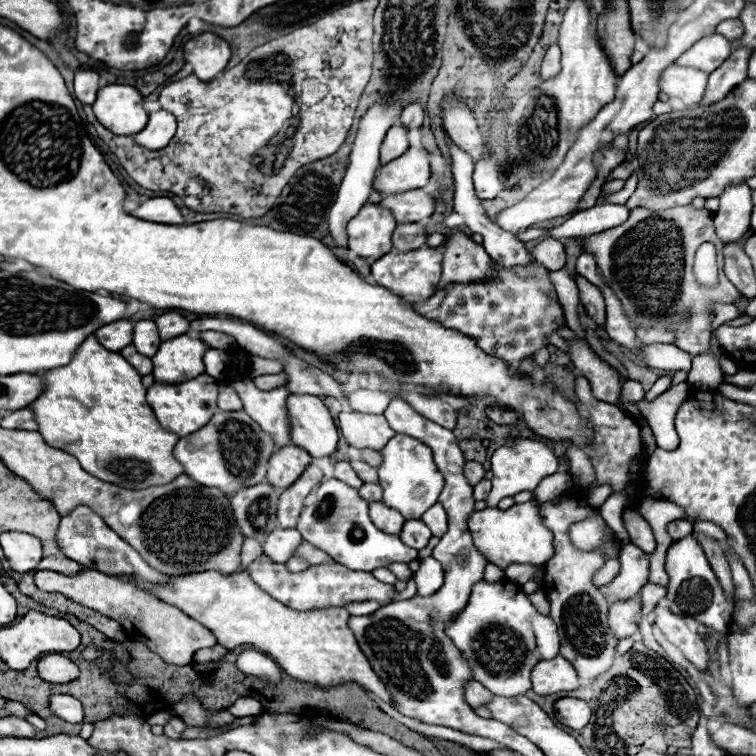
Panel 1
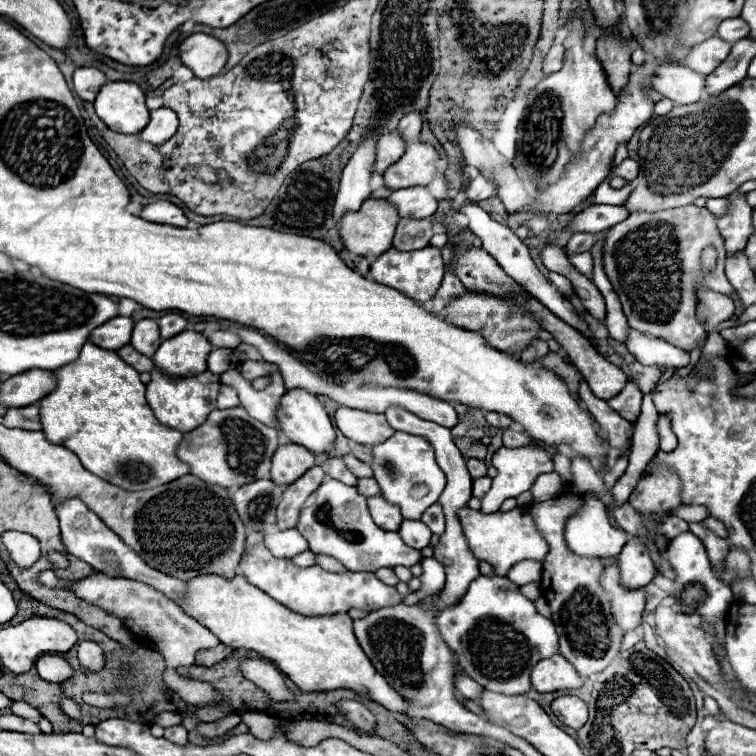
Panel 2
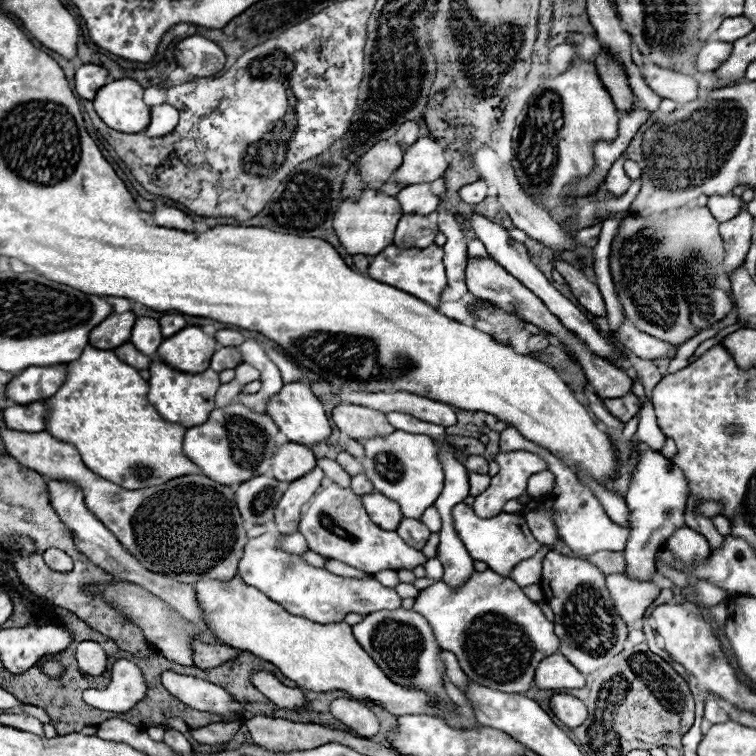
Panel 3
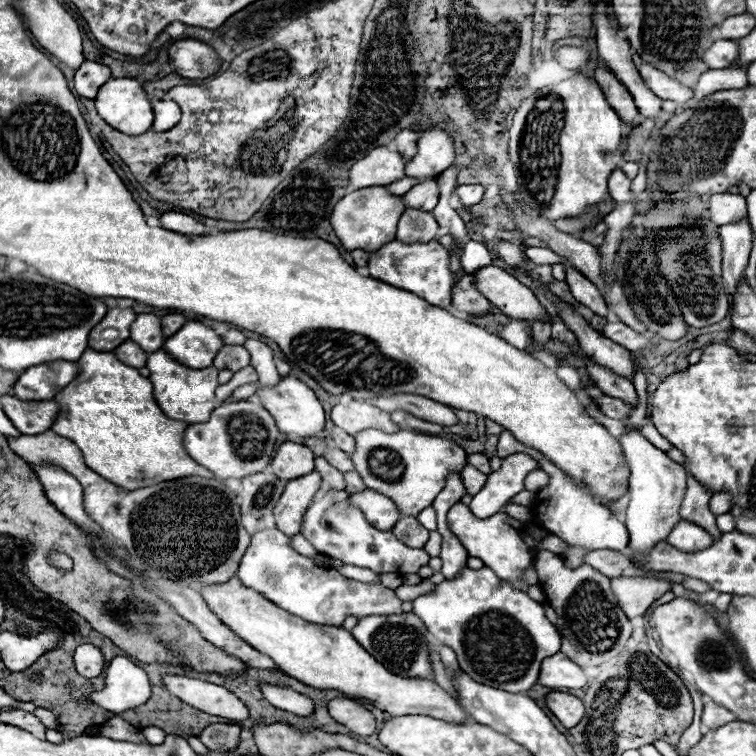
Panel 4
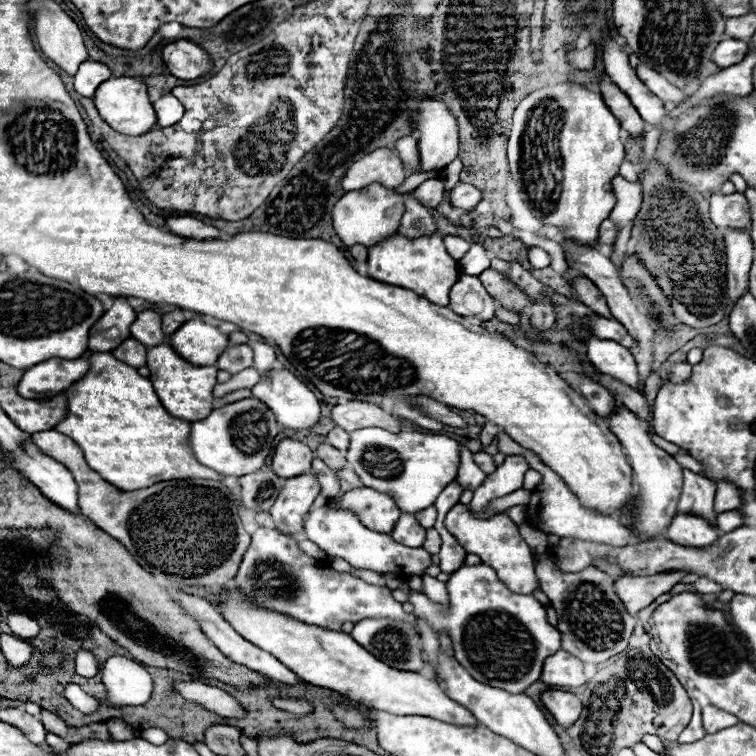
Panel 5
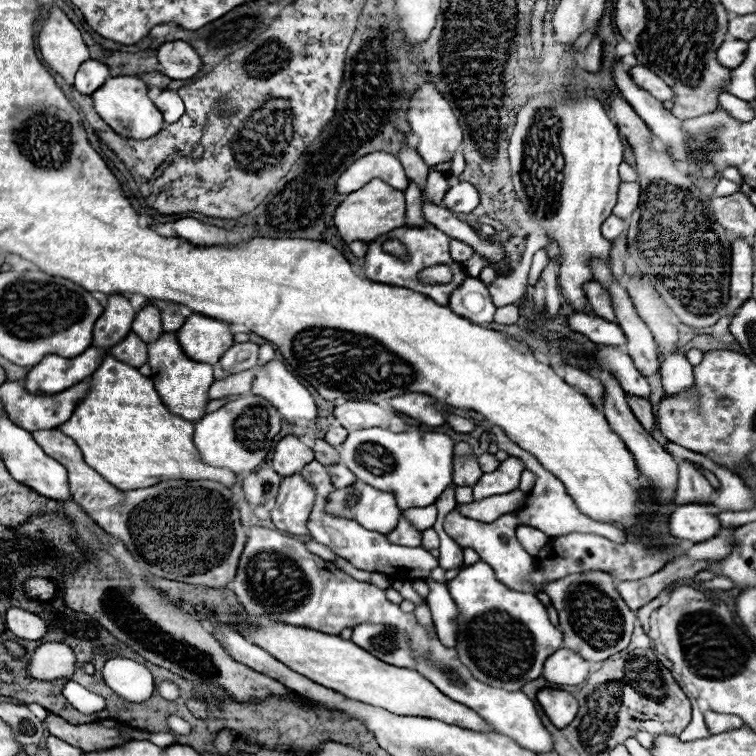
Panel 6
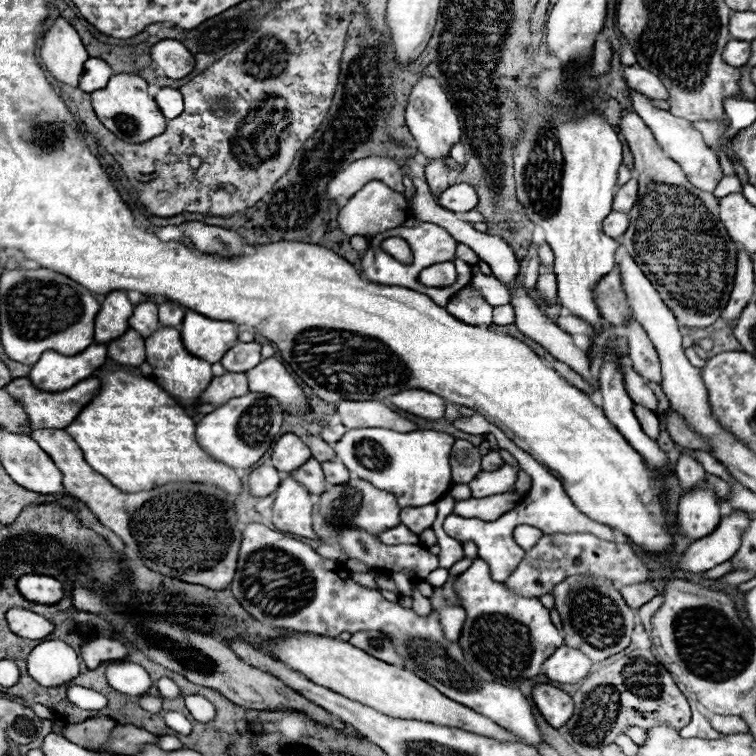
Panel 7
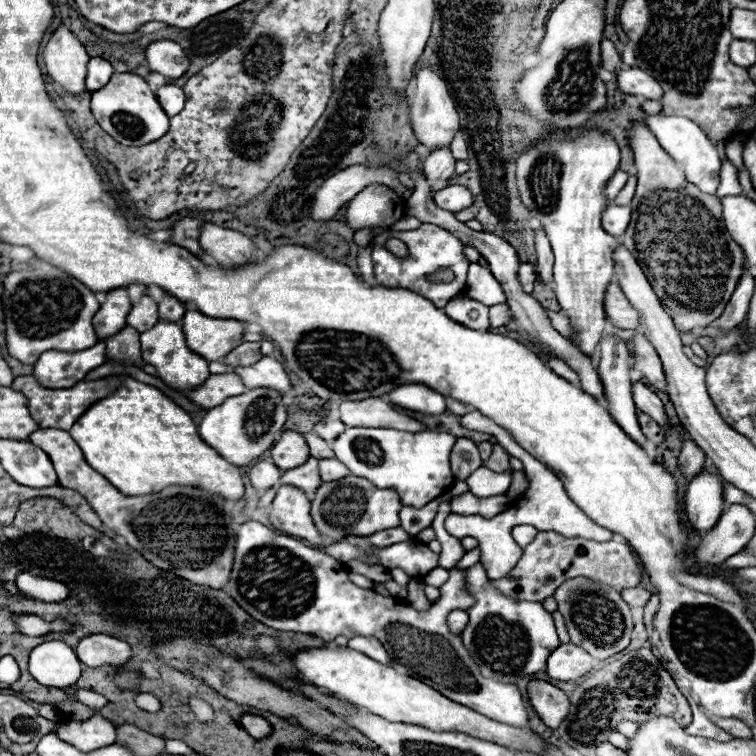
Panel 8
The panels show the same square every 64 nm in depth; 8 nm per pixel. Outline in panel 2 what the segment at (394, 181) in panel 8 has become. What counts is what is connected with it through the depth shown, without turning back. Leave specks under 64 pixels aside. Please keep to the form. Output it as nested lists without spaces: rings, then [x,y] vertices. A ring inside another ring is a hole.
[[[390,132],[382,136],[376,144],[376,160],[372,164],[372,174],[384,174],[388,166],[396,162],[406,150],[406,142],[398,136],[398,132]]]

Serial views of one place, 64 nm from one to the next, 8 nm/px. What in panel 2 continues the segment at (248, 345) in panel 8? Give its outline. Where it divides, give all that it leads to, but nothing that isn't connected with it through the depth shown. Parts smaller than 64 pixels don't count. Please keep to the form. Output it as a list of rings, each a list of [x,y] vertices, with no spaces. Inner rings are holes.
[[[216,348],[208,356],[208,370],[212,370],[214,374],[222,374],[222,372],[236,368],[236,366],[238,366],[238,358],[228,348]]]

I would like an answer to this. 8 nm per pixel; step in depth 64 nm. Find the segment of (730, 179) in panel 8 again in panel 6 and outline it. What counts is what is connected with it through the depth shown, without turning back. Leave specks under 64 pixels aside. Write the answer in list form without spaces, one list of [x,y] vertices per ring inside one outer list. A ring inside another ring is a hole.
[[[720,180],[718,182],[718,186],[716,186],[716,192],[714,192],[714,196],[728,196],[728,194],[734,194],[734,192],[738,192],[740,190],[740,186],[736,184],[736,182],[730,182],[730,180]]]

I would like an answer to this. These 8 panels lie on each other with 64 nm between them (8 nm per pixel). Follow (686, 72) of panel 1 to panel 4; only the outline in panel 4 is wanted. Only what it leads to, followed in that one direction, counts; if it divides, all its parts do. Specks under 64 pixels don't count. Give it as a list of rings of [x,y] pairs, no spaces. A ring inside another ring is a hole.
[[[642,64],[638,68],[642,80],[646,82],[646,86],[662,100],[672,100],[672,102],[678,102],[678,104],[684,104],[686,100],[690,100],[694,96],[694,92],[686,86],[682,86],[680,82],[672,80],[670,76],[666,76],[664,72],[648,66],[648,64]]]

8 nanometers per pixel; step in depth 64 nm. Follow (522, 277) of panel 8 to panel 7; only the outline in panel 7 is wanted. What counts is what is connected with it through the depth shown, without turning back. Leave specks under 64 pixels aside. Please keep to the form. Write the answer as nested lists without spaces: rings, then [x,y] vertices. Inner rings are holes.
[[[533,258],[530,261],[530,266],[528,266],[528,268],[526,268],[526,272],[524,272],[524,286],[526,286],[526,288],[534,288],[534,286],[536,286],[539,275],[539,268],[539,258]]]

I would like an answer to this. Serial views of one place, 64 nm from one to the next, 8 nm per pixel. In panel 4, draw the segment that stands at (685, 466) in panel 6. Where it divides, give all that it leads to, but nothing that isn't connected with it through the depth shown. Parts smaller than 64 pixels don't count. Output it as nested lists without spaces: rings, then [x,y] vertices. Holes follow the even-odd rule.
[[[688,474],[688,482],[686,482],[686,494],[682,500],[682,508],[680,508],[680,516],[682,518],[690,518],[692,522],[704,526],[714,538],[718,538],[722,532],[716,528],[716,516],[710,510],[710,498],[712,498],[712,490],[708,490],[706,486],[702,486],[692,474]]]

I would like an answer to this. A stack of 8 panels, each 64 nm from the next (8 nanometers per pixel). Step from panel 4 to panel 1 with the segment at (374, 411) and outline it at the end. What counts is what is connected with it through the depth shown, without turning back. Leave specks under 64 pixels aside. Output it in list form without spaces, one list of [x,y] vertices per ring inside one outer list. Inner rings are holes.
[[[342,410],[338,414],[338,426],[348,440],[348,444],[356,448],[372,448],[380,450],[386,442],[396,434],[382,414],[362,414],[352,410]]]

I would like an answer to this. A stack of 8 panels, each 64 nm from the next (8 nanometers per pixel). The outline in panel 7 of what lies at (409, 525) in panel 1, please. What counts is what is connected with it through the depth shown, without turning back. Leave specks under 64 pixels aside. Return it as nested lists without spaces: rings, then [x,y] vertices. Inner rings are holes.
[[[398,524],[390,530],[384,530],[378,534],[378,540],[384,544],[392,544],[392,542],[418,542],[418,534],[412,534],[404,524]]]

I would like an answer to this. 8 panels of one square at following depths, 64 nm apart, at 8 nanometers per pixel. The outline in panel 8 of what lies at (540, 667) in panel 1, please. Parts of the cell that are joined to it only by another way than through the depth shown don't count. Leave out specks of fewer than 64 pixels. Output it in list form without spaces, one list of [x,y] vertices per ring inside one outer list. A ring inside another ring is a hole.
[[[568,642],[560,644],[548,658],[546,672],[560,682],[570,682],[586,676],[594,666],[594,658],[580,646]]]

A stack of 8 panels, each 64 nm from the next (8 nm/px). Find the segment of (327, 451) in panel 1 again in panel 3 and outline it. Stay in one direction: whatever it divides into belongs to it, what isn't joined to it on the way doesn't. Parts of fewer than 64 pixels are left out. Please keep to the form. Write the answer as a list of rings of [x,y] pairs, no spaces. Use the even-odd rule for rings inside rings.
[[[288,382],[282,386],[278,394],[274,394],[266,404],[268,416],[278,424],[280,432],[288,436],[290,442],[298,442],[304,446],[314,446],[318,442],[324,442],[330,436],[330,424],[326,418],[326,412],[320,404],[320,400],[312,394],[310,386],[304,382]]]

